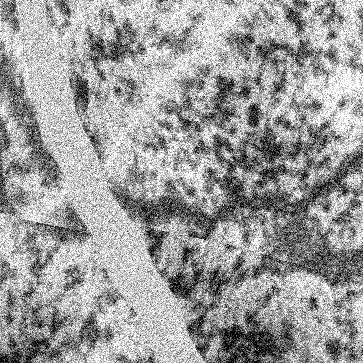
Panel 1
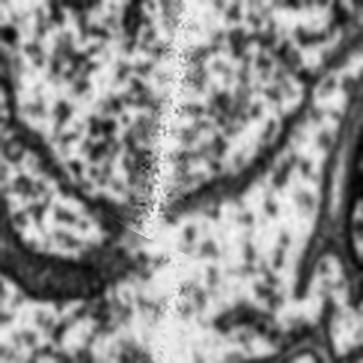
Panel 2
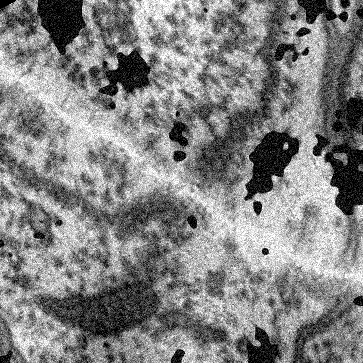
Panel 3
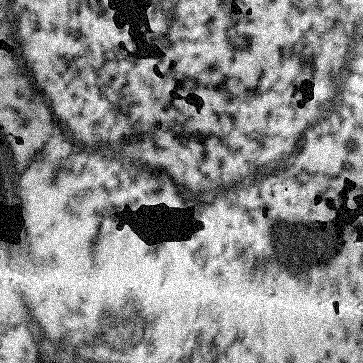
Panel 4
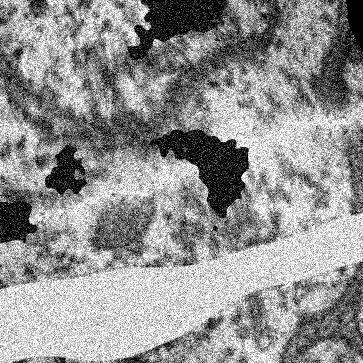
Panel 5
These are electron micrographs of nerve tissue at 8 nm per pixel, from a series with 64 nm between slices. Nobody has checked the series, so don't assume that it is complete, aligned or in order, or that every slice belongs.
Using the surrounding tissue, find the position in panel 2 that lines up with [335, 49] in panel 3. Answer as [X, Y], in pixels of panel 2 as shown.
[362, 96]

